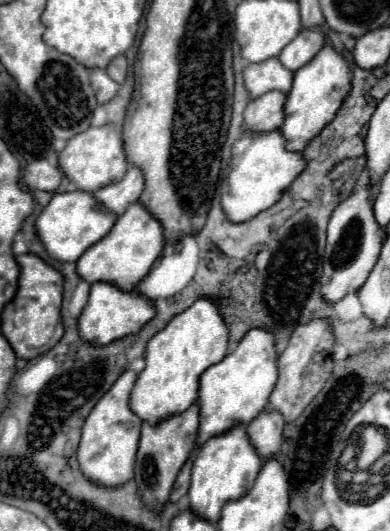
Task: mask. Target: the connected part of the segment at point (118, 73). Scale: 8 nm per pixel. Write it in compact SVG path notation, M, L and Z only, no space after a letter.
M124 56L112 58L112 64L108 64L106 72L108 72L108 76L112 76L112 80L116 80L118 84L122 84L124 78L126 78L126 72L128 72L128 62L126 62L126 58L124 58Z

